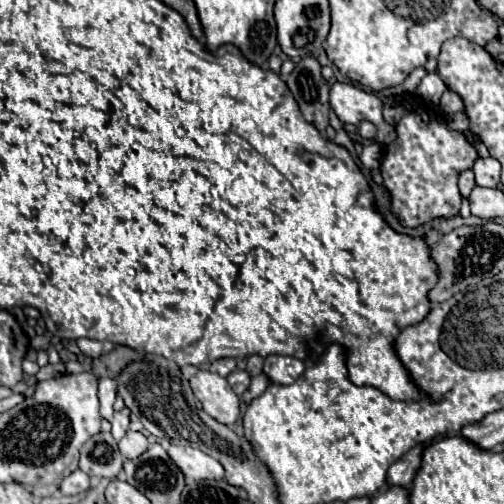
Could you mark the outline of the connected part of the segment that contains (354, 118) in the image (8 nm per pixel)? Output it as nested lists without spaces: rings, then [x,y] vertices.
[[[337,81],[331,87],[331,107],[343,123],[351,125],[359,125],[361,121],[371,121],[377,125],[383,119],[381,97],[377,97],[377,93],[357,89],[351,83]]]

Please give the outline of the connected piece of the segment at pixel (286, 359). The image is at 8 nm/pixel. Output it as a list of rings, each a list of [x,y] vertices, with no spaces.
[[[269,355],[265,357],[265,365],[263,365],[263,373],[271,379],[271,383],[279,383],[279,385],[287,385],[293,383],[291,379],[297,379],[299,375],[303,375],[305,371],[305,363],[301,359],[289,357],[289,355]]]

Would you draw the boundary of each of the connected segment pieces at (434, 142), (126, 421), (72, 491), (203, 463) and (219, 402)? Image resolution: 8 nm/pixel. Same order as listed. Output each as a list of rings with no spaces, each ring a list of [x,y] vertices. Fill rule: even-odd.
[[[421,107],[417,111],[407,113],[397,125],[397,139],[395,143],[385,147],[385,155],[381,161],[381,173],[387,189],[393,197],[393,213],[405,227],[417,227],[427,223],[433,217],[451,217],[459,213],[461,207],[461,193],[457,191],[457,177],[461,171],[471,169],[473,161],[477,159],[475,147],[465,139],[461,131],[447,129],[447,123],[437,117],[437,113],[429,107]]]
[[[123,409],[123,411],[117,411],[115,413],[115,419],[113,419],[113,429],[111,429],[111,435],[115,441],[119,441],[127,429],[129,429],[130,424],[130,411],[129,409]]]
[[[73,471],[69,477],[63,479],[61,483],[61,493],[63,495],[77,495],[77,493],[85,493],[89,489],[91,481],[89,481],[89,475],[83,473],[83,471]]]
[[[169,445],[167,453],[171,455],[171,461],[183,471],[187,479],[223,479],[225,471],[221,463],[211,459],[207,453],[189,447],[189,445]]]
[[[199,369],[191,379],[191,389],[203,409],[223,425],[233,425],[239,417],[239,397],[231,391],[225,377]]]

